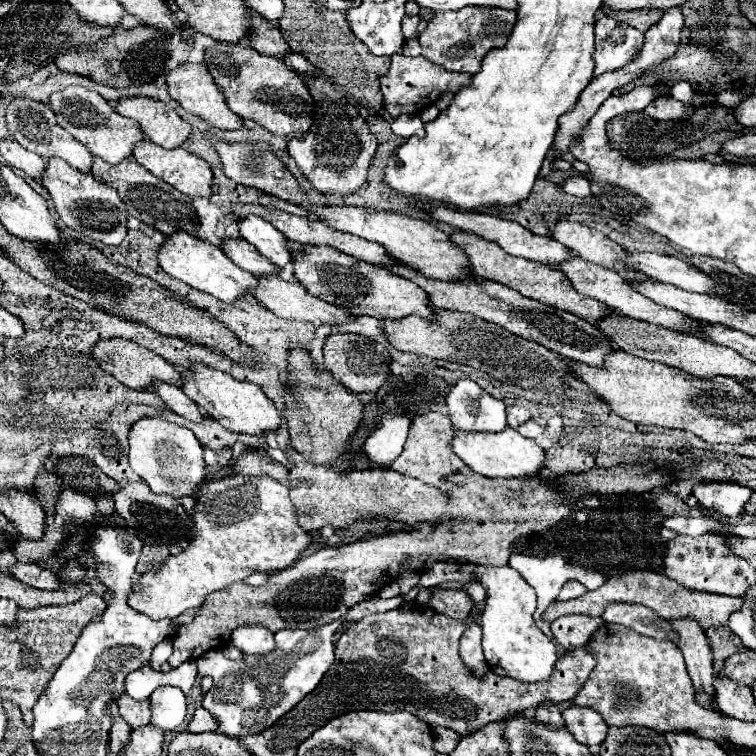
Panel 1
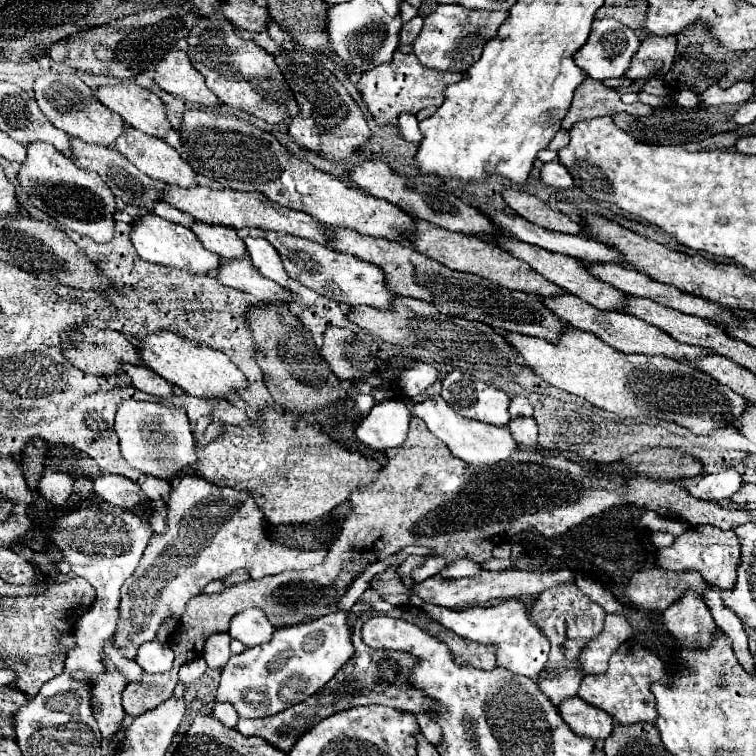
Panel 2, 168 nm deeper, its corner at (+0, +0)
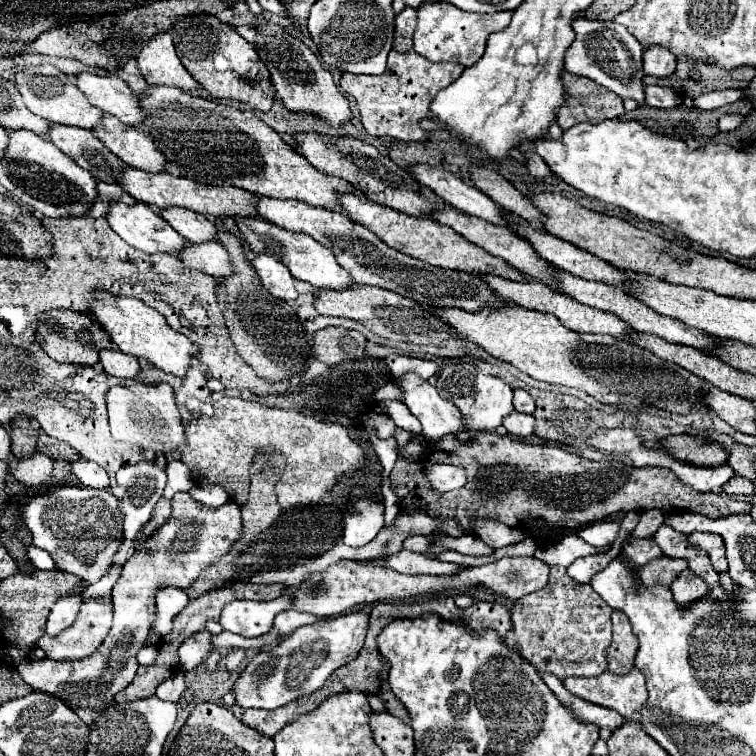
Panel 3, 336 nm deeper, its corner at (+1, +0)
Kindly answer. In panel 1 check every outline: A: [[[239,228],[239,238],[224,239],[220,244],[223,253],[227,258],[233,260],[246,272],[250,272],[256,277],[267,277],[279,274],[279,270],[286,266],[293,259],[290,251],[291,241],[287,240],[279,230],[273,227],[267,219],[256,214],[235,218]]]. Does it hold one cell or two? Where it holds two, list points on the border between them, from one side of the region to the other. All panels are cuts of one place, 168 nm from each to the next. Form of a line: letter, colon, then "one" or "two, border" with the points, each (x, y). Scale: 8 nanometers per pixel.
A: two, border (240, 237), (242, 236), (246, 239), (280, 268)

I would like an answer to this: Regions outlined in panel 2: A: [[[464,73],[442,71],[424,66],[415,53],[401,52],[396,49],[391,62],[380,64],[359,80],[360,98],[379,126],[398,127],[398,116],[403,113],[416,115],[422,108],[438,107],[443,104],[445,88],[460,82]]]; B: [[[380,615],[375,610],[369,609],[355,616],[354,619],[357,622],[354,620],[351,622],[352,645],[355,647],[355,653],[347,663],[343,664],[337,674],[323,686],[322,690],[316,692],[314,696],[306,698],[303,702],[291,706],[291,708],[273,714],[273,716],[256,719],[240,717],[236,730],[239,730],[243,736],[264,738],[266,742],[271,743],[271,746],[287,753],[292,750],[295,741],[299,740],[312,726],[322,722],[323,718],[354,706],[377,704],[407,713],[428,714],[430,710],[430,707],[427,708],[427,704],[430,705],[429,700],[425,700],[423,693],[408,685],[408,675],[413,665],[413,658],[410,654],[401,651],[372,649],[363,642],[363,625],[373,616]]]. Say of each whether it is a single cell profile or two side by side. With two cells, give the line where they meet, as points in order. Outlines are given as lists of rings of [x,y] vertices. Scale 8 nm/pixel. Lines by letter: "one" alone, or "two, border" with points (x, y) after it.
A: one
B: one

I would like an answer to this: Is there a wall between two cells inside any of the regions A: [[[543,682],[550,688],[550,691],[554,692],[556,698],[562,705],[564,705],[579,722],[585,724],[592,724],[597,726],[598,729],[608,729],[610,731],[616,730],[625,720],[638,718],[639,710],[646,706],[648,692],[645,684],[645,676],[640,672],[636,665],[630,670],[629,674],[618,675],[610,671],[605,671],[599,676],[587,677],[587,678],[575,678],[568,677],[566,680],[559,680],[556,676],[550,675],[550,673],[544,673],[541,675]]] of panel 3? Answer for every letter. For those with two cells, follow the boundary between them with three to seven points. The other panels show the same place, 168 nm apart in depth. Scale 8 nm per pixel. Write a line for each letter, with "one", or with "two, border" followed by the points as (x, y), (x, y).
A: two, border (563, 681), (562, 684), (577, 697), (613, 708), (625, 719)

